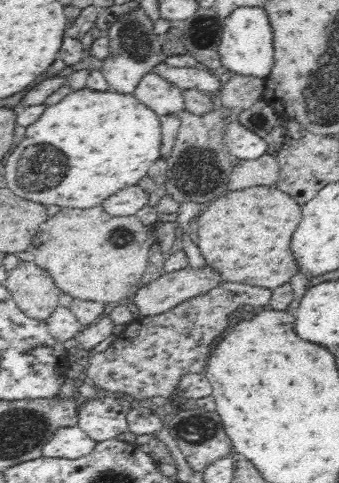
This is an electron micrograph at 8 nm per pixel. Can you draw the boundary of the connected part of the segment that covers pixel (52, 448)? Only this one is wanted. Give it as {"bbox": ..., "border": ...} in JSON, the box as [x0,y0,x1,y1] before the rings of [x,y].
{"bbox":[42,426,96,459],"border":[[[78,426],[65,427],[42,448],[42,456],[75,459],[90,455],[95,447],[96,442]]]}

